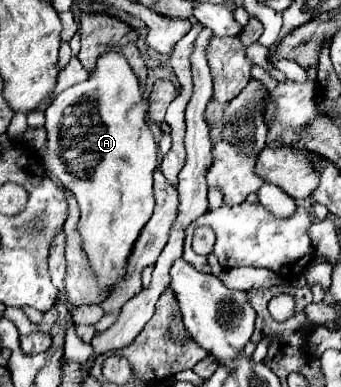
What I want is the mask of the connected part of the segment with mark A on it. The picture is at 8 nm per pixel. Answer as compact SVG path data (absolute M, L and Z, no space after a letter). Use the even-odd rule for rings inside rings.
M107 50L99 56L95 70L87 80L63 90L45 112L45 130L47 130L47 148L41 154L45 168L49 168L63 186L73 192L81 208L79 232L83 238L83 250L91 260L91 268L99 278L99 286L113 290L115 282L123 278L127 256L131 254L131 244L139 238L141 228L153 214L153 172L159 168L159 152L151 128L147 124L151 100L143 94L143 88L133 74L129 62L115 50ZM85 100L95 100L95 114L85 114L73 126L65 126L63 118L67 106L85 104Z

